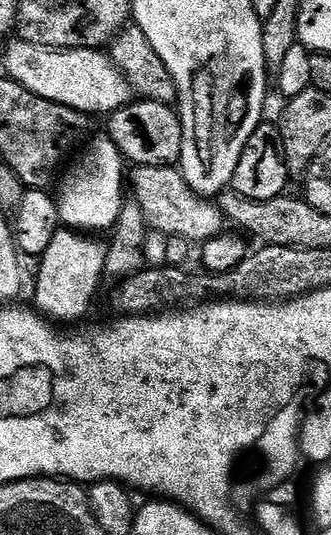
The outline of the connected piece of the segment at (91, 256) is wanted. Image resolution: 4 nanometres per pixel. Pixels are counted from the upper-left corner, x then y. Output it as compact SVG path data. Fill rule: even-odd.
M100 133L79 155L79 160L68 166L58 180L57 213L64 228L49 241L49 249L38 256L39 272L35 275L35 303L40 315L59 325L75 325L78 319L87 315L99 282L105 279L107 269L107 249L101 242L82 235L79 231L110 232L123 208L124 200L119 199L119 178L123 175L125 160L121 149L117 149L110 135ZM63 179L63 180L62 180ZM67 323L67 324L62 324Z

